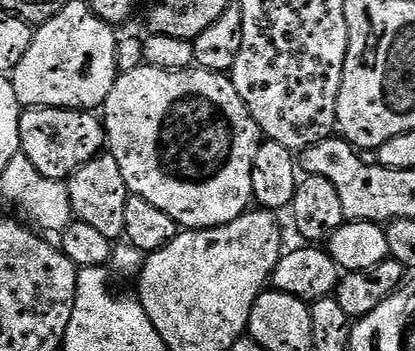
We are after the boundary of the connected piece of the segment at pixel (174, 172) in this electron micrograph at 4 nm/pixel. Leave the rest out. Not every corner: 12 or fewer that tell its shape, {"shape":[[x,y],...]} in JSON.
{"shape":[[120,72],[129,193],[184,230],[249,211],[262,133],[223,72]]}

